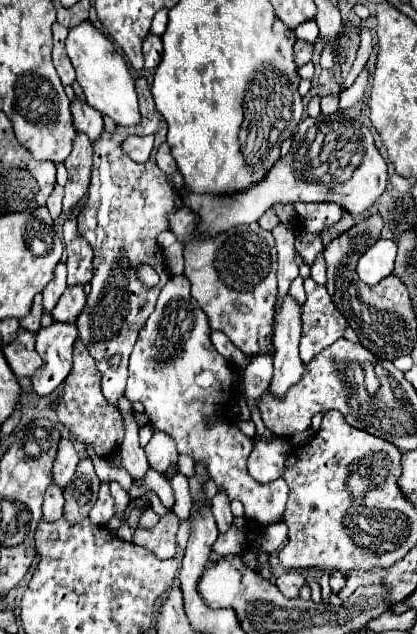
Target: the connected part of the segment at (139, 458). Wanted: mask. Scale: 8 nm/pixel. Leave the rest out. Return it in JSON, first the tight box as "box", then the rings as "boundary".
{"box":[117,397,149,481],"boundary":[[[121,397],[121,403],[117,407],[125,415],[125,441],[119,447],[119,453],[123,457],[123,467],[135,481],[141,481],[149,471],[149,463],[145,451],[139,447],[139,427],[133,417],[133,407],[125,397]]]}

